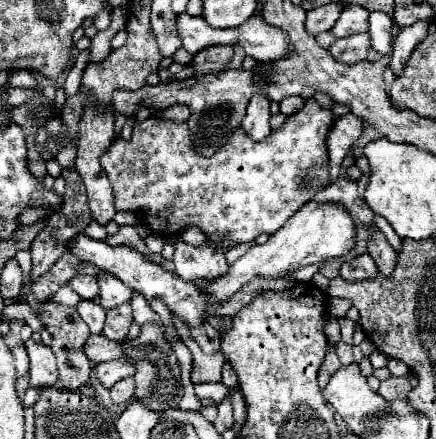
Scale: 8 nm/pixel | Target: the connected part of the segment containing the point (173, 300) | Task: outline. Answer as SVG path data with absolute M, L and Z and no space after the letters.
M307 203L303 205L279 231L275 231L267 243L253 245L243 257L239 257L225 275L217 277L215 281L185 281L177 273L167 271L163 265L153 263L145 259L143 253L137 249L131 249L127 245L109 245L107 241L97 241L87 237L85 233L77 233L69 243L67 249L81 261L95 263L101 271L107 271L115 277L119 277L125 285L141 293L147 301L159 297L169 311L179 317L189 329L199 327L207 321L209 313L207 309L211 305L223 305L227 303L235 293L239 293L253 277L265 277L265 279L277 279L283 275L289 275L297 271L299 267L313 265L327 261L329 257L339 257L345 251L349 251L355 245L355 231L353 231L353 219L349 213L337 205L337 203Z

